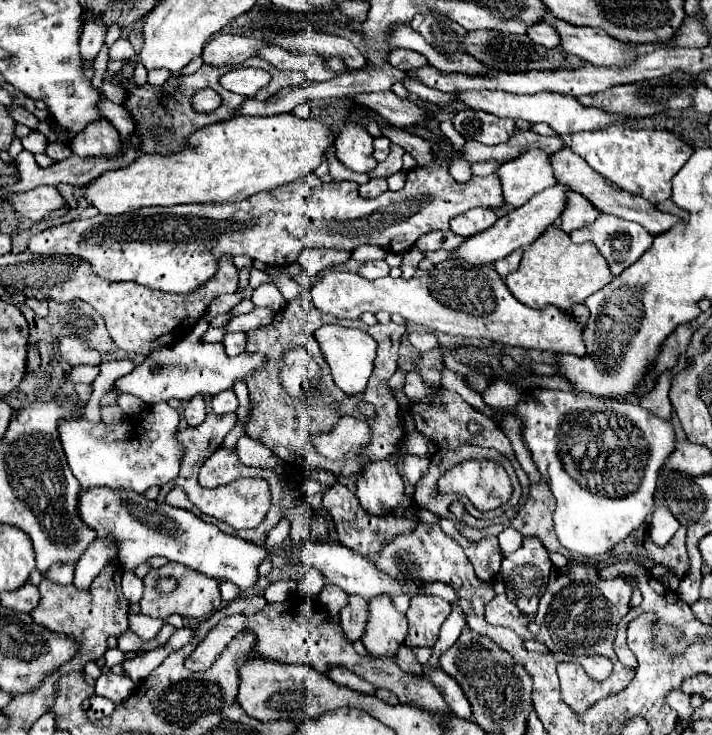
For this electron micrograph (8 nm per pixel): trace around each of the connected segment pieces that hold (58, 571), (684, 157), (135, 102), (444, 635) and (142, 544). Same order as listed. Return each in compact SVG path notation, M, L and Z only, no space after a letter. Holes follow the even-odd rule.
M59 564L59 568L51 568L51 572L47 572L47 578L53 582L59 582L59 584L71 584L73 582L73 568Z
M609 124L595 132L571 134L571 150L577 152L595 172L615 182L625 192L671 192L671 178L691 158L693 148L667 130L635 130L623 124Z
M125 60L123 68L121 68L121 82L117 82L115 86L117 88L123 88L125 90L125 102L121 104L125 108L125 112L133 118L135 122L135 131L139 134L141 138L141 148L143 148L143 154L155 154L159 153L161 155L170 155L172 153L181 152L185 150L187 146L187 138L211 124L211 122L221 122L221 120L229 120L235 116L235 112L239 112L241 104L249 100L249 96L241 96L241 94L233 94L229 90L225 90L221 84L219 84L219 76L223 74L221 68L217 66L211 66L211 64L203 64L195 74L189 74L189 76L171 76L163 86L153 86L153 84L135 84L133 80L133 72L135 72L135 64L131 60ZM199 88L213 88L215 92L219 92L219 96L223 98L223 104L213 112L213 114L197 114L193 112L191 108L191 94ZM149 126L165 126L170 127L171 130L166 130L160 133L158 136L149 136L142 134L142 128L148 129Z
M453 602L451 604L453 606L453 610L451 610L451 614L449 614L449 618L445 620L445 624L443 624L443 628L441 628L441 636L439 636L439 640L437 640L437 644L433 646L433 656L429 658L429 664L427 666L431 666L431 668L437 668L439 666L439 656L441 656L441 652L445 650L445 648L449 648L457 638L459 638L459 632L465 628L465 624L467 624L467 620L465 620L465 614L463 614L463 610L457 606L457 602Z
M109 488L81 490L79 514L85 524L97 530L97 536L111 534L119 540L123 570L135 570L151 556L163 556L205 576L229 580L241 588L253 588L259 576L257 568L267 558L265 546L223 534L215 524L197 518L189 510L157 504L137 492L111 492Z

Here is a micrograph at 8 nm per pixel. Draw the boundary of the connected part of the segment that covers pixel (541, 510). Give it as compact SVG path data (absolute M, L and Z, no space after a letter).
M545 480L539 484L531 484L529 488L529 500L525 506L519 508L517 516L507 522L507 526L515 528L521 532L521 536L537 536L549 552L559 552L567 558L567 550L559 544L555 532L553 532L553 508L555 508L555 498L551 490L547 488Z

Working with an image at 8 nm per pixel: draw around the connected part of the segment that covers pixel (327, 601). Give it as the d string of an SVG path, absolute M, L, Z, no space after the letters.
M325 582L325 584L323 584L323 590L321 590L321 594L319 594L319 600L327 606L327 610L329 610L331 614L339 614L339 610L347 604L349 596L347 596L347 592L343 592L339 586L335 586L335 584L331 584L331 582Z

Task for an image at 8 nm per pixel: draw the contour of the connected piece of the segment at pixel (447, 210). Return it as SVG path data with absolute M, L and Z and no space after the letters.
M437 156L437 164L431 168L417 166L407 172L407 182L397 192L383 192L377 198L361 198L355 182L331 182L319 188L309 188L303 180L295 180L273 192L257 192L241 202L227 204L175 204L175 206L145 206L119 216L97 214L89 220L73 220L61 226L47 228L35 234L29 242L29 252L45 256L77 256L91 266L91 270L105 280L133 280L149 288L157 288L173 294L189 294L203 286L219 270L221 256L249 256L267 266L289 266L297 262L303 248L337 248L349 250L363 244L379 246L387 252L403 254L415 246L421 234L435 230L449 230L449 220L475 206L497 208L503 204L501 184L495 174L487 178L473 176L467 184L457 184L449 174L445 160Z

